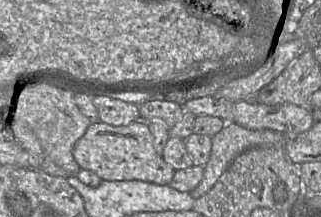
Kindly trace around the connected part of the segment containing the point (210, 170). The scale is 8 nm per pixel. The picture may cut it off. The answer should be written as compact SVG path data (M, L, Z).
M226 122L212 137L211 155L204 166L203 178L190 192L191 196L196 200L207 193L233 160L244 151L255 147L284 147L288 136L288 133L273 129L250 130L235 122Z

